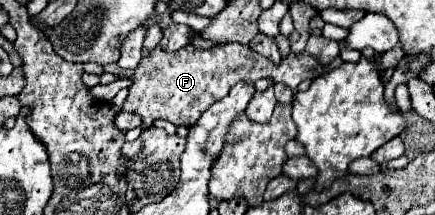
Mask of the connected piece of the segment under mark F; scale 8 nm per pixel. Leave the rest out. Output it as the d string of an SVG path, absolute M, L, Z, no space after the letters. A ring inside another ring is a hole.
M221 43L211 49L185 45L181 51L165 51L157 45L149 55L141 57L131 77L127 77L131 85L125 111L141 117L141 129L149 129L157 119L171 121L177 127L191 127L197 123L201 113L205 113L215 101L223 99L239 81L259 81L271 77L275 83L285 83L295 89L303 79L315 79L319 75L323 75L323 67L307 53L295 55L291 51L279 65L273 65L269 59L239 43Z

